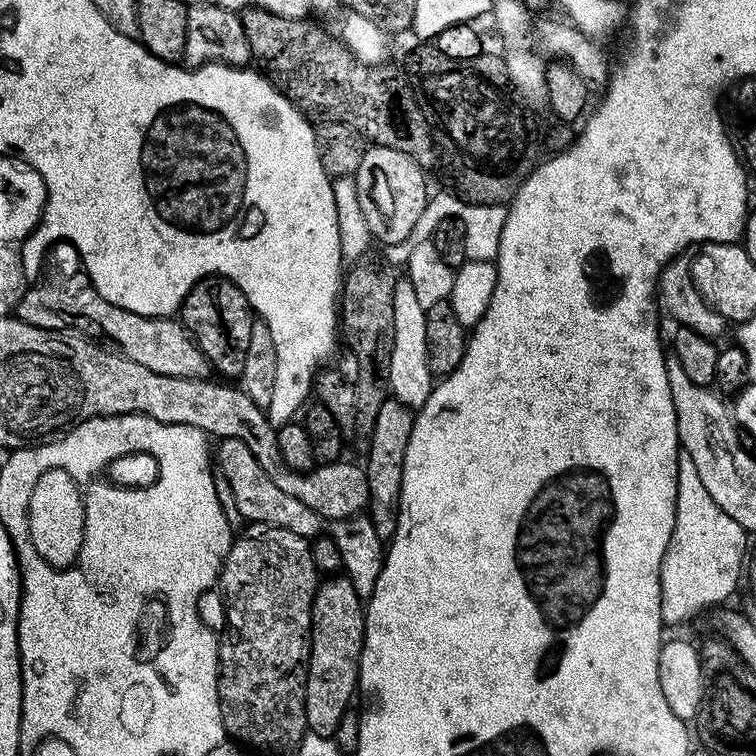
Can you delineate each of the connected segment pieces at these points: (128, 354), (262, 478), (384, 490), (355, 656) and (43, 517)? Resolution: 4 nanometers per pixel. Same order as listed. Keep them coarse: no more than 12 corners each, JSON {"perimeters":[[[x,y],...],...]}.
{"perimeters":[[[60,242],[16,319],[170,378],[210,365],[179,319],[106,302]],[[246,442],[214,448],[245,521],[309,538],[322,517],[278,490]],[[382,402],[368,444],[370,519],[391,541],[413,409]],[[347,574],[319,581],[308,731],[335,737],[360,683],[365,601]],[[68,471],[38,478],[31,542],[52,568],[84,545],[83,493]]]}

